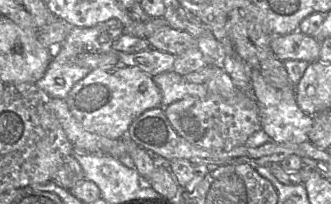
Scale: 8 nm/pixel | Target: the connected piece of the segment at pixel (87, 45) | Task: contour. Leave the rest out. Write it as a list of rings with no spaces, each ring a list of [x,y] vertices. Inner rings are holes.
[[[101,24],[94,27],[74,26],[64,42],[55,48],[45,75],[36,84],[51,98],[65,99],[72,87],[90,72],[90,69],[76,64],[77,56],[110,49],[102,47],[98,41],[102,31]]]

